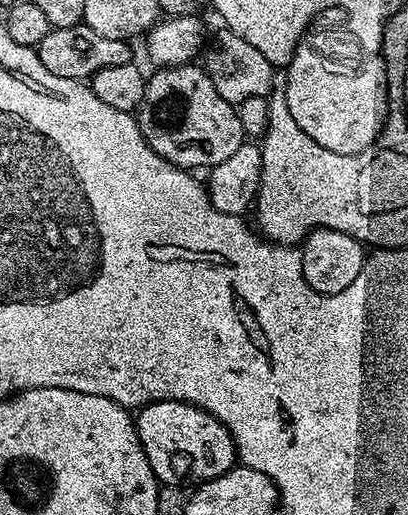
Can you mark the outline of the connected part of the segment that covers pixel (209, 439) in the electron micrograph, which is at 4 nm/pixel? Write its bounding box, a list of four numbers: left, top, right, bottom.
[135,400,238,486]

